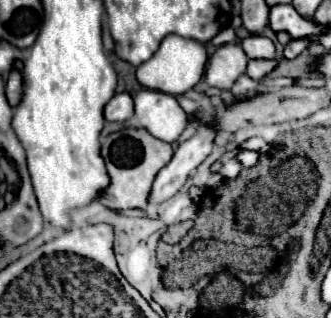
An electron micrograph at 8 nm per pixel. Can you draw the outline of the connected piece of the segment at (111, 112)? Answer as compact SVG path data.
M117 93L105 105L105 119L107 121L127 121L133 117L133 99L129 93Z

